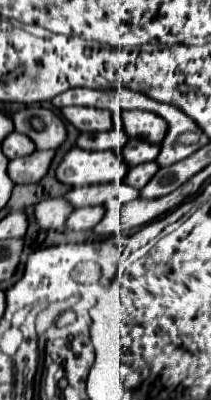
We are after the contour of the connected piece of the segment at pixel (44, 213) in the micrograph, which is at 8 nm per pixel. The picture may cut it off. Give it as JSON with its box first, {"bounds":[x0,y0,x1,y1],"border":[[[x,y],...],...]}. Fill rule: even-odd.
{"bounds":[35,198,73,230],"border":[[[49,198],[35,206],[35,218],[39,226],[45,230],[65,226],[71,212],[73,212],[73,206],[65,202],[65,198]]]}

